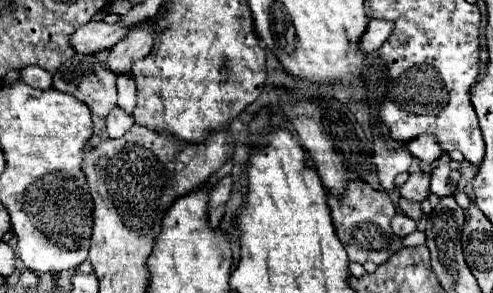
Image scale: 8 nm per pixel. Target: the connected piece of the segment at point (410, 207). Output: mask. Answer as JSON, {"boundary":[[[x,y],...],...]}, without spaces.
{"boundary":[[[400,199],[400,201],[398,201],[398,205],[400,205],[400,209],[402,209],[402,211],[404,211],[408,217],[412,217],[414,221],[420,221],[420,219],[424,217],[424,211],[422,211],[420,203],[414,203],[414,201]]]}

